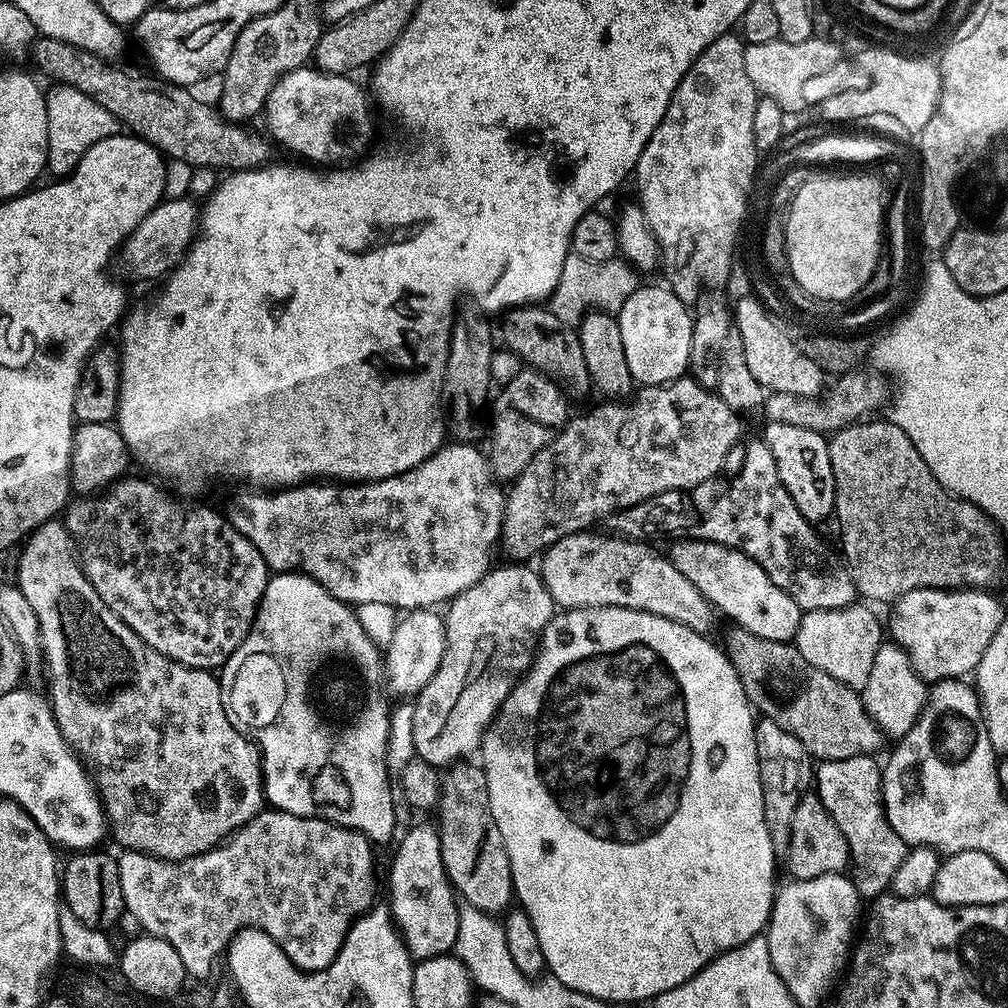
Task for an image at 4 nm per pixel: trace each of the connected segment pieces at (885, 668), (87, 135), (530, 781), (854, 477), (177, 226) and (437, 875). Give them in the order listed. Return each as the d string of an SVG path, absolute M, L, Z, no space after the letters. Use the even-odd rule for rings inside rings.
M894 642L881 643L872 667L872 674L862 692L864 707L869 713L874 714L877 721L882 722L883 731L887 735L889 732L893 738L912 729L916 717L924 711L926 703L926 681L915 672L908 661L908 655ZM892 716L897 716L897 720Z
M58 82L54 87L49 87L45 100L48 118L48 168L55 173L55 177L67 177L75 171L81 157L93 145L107 136L119 133L120 123L116 116L70 83Z
M606 608L603 610L568 610L553 618L548 628L545 629L542 643L538 648L538 655L530 668L532 680L528 680L521 690L520 696L513 695L507 705L508 720L512 724L521 724L528 732L512 732L506 717L497 715L492 720L490 727L483 737L482 755L484 761L482 767L486 782L489 786L490 802L493 808L494 822L502 834L502 841L508 851L508 867L512 870L512 887L515 899L520 900L519 907L528 915L534 926L534 934L538 934L538 946L544 955L544 963L547 971L556 976L558 982L574 992L593 996L603 1002L613 1000L616 1004L632 1004L635 1000L648 1000L670 990L673 986L683 983L689 976L715 960L722 952L727 952L729 947L738 948L755 936L765 931L765 923L772 914L772 902L778 891L776 884L776 856L778 849L772 845L772 835L766 822L766 810L764 809L764 795L762 794L762 782L760 781L760 759L756 757L756 724L754 709L748 703L748 695L736 673L732 661L719 647L711 644L705 635L690 630L685 624L675 624L672 620L666 620L661 616L652 616L649 612L632 611L629 608Z
M860 422L855 426L849 426L843 430L837 431L831 437L828 445L828 453L830 454L830 462L832 473L835 480L835 506L833 513L842 532L842 540L844 542L844 556L848 564L848 577L852 581L855 593L860 597L864 597L875 604L888 604L887 606L895 605L900 600L905 600L912 594L917 594L925 590L933 591L955 591L959 592L962 599L967 599L970 595L970 590L978 590L979 596L987 599L991 596L988 591L998 578L1004 566L1004 548L1001 540L998 538L995 525L988 520L985 515L979 514L978 510L972 505L965 506L963 503L956 503L951 495L945 491L943 487L934 478L933 472L926 466L926 462L918 454L918 450L910 442L910 438L906 438L906 434L900 428L897 428L895 423L888 424L868 424L872 422Z
M188 198L165 199L140 221L138 227L128 238L124 255L133 270L140 278L163 277L171 273L187 255L192 241L196 238L202 212L196 205L191 204Z
M412 828L400 840L400 849L396 852L396 857L392 860L392 904L390 903L390 911L392 913L393 921L396 925L396 931L400 934L400 939L404 941L404 945L408 947L408 955L412 957L413 961L423 962L425 960L432 960L435 956L446 956L453 951L455 940L458 938L458 920L461 905L458 901L457 893L454 891L451 880L448 879L448 874L444 870L444 862L440 855L439 847L434 846L434 840L427 836L424 832L419 832L418 829Z

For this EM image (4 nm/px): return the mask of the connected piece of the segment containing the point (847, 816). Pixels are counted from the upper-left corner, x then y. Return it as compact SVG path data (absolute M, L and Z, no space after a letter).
M865 754L849 760L825 760L814 768L815 795L846 838L850 868L856 872L872 871L878 850L886 856L901 855L904 850L900 835L888 825L888 816L884 813L882 768L872 759Z

